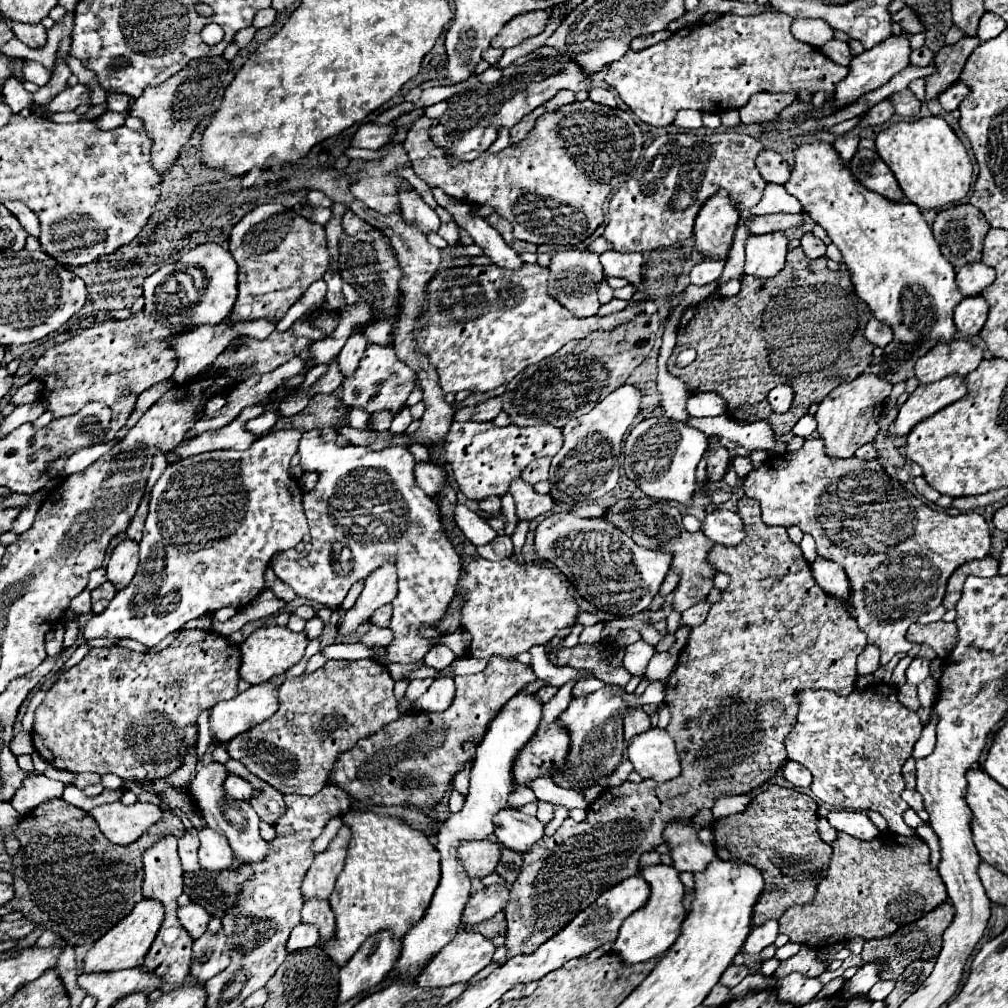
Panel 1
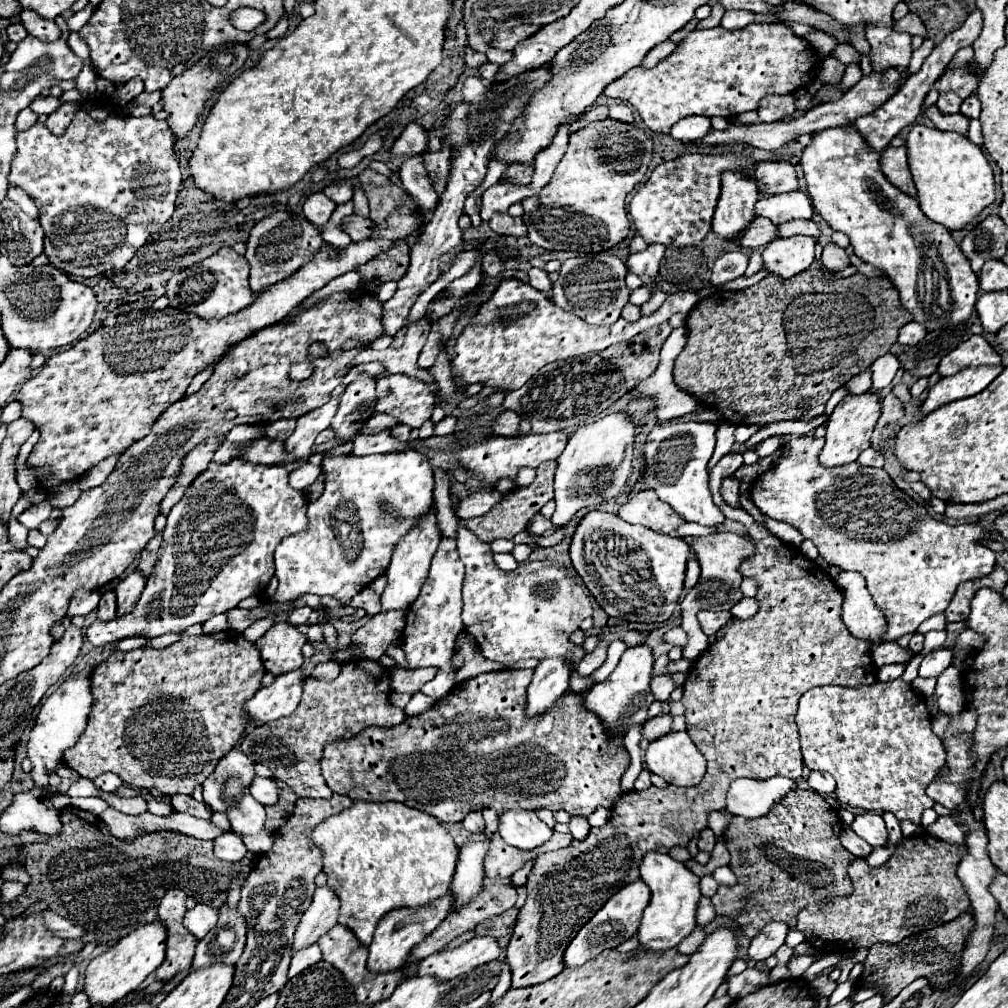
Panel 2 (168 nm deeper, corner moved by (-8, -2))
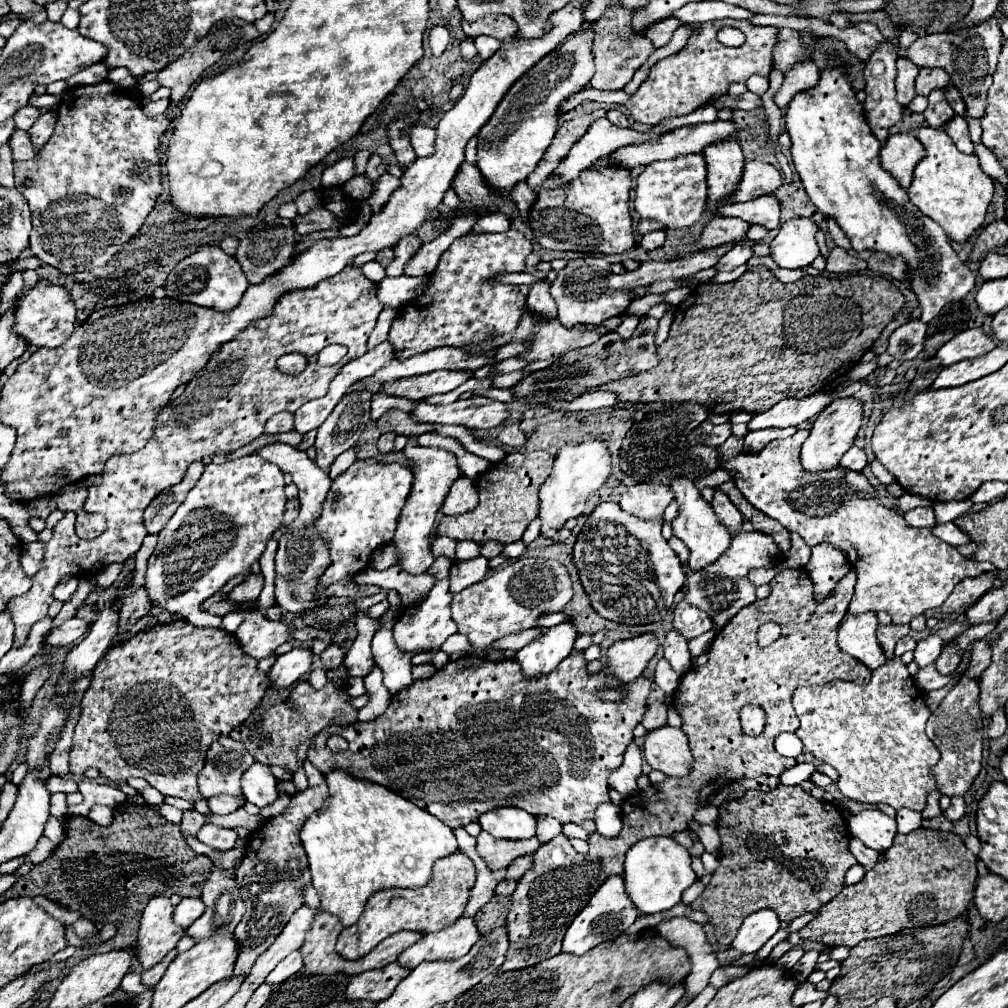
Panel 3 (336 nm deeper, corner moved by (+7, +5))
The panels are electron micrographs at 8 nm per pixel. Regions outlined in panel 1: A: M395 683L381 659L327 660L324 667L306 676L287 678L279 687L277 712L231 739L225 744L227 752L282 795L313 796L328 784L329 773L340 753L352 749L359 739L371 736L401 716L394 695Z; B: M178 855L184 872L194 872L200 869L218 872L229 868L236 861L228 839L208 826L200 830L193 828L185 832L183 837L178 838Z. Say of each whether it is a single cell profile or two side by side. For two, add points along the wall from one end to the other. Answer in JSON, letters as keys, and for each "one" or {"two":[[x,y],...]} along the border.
{"A":"one","B":{"two":[[200,830],[197,834],[199,840],[197,857],[201,868]]}}

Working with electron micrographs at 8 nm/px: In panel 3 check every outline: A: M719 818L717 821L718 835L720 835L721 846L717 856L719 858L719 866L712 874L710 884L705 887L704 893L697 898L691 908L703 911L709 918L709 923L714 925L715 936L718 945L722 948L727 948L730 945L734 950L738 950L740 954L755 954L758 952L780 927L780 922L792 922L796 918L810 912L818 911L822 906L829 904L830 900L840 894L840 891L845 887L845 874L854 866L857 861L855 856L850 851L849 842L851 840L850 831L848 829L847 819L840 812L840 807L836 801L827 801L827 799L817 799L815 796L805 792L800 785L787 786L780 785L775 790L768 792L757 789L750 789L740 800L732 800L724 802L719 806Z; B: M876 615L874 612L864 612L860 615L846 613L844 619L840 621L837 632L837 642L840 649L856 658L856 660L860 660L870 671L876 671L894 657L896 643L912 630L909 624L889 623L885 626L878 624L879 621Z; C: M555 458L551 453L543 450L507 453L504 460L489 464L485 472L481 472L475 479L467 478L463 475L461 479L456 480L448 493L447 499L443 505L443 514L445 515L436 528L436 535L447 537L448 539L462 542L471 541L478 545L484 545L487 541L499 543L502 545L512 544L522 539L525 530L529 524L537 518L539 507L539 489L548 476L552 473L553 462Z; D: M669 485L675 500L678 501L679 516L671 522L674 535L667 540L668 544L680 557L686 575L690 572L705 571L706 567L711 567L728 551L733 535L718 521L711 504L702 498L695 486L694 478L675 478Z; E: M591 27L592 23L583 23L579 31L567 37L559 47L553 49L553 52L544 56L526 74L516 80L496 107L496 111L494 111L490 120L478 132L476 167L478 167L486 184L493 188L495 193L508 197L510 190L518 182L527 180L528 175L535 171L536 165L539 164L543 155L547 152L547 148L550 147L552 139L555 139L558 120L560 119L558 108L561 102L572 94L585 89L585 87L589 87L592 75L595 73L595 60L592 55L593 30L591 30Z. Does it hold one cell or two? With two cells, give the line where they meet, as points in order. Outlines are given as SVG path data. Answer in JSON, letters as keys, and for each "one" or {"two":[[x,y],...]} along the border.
{"A":{"two":[[781,921],[771,909],[758,909],[750,913],[741,922],[731,944]]},"B":{"two":[[879,624],[876,627],[877,642],[889,658]]},"C":{"two":[[473,479],[472,481],[478,494],[477,505],[465,513],[445,516]]},"D":{"two":[[674,535],[688,548],[686,564],[690,571]]},"E":"one"}

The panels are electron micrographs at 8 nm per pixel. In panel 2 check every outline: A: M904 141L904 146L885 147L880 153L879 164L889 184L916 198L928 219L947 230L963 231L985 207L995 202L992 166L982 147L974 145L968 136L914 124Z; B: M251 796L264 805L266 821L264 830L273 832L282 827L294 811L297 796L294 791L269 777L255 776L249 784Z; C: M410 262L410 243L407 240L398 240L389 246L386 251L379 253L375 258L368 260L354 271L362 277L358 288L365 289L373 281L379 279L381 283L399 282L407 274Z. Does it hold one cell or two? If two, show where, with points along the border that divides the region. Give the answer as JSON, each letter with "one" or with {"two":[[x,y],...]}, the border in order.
{"A":{"two":[[904,146],[906,163],[914,184],[916,197]]},"B":{"two":[[277,782],[278,795],[276,801],[264,806]]},"C":"one"}

